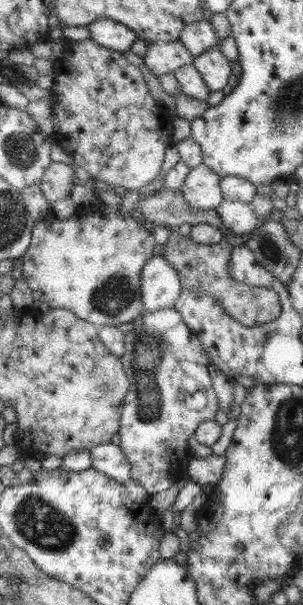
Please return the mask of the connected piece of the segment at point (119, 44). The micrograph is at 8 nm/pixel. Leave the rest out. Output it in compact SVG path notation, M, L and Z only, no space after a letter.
M98 19L87 26L90 30L90 39L102 47L112 48L120 53L130 51L138 35L112 19Z

